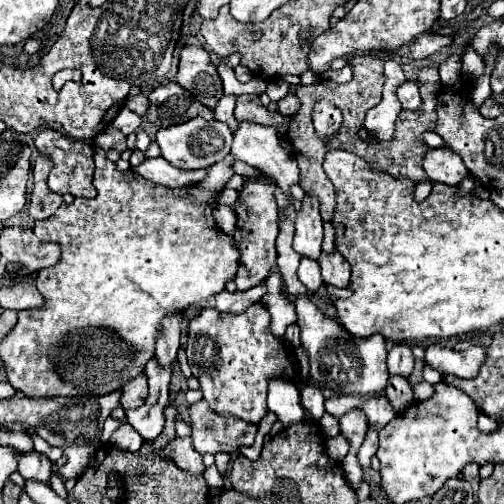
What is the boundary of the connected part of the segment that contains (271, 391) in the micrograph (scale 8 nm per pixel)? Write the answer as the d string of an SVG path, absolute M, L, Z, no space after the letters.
M274 377L272 381L268 381L268 409L278 415L284 427L296 421L310 419L302 413L304 409L298 403L298 389L290 379L282 379L282 377Z

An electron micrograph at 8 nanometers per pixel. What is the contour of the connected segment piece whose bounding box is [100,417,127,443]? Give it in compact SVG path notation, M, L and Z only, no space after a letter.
M108 417L108 419L106 419L106 421L104 422L102 434L100 436L101 443L108 442L111 434L126 422L126 418L124 418L122 421L116 421L111 417Z

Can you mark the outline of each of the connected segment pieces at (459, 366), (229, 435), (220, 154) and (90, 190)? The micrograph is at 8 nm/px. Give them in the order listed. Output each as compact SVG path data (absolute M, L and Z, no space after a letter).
M430 345L426 349L426 363L438 369L442 375L456 375L462 379L472 379L480 371L486 359L484 347L468 347L466 351L452 351L448 347Z
M202 399L190 405L192 441L198 453L234 453L240 445L252 445L258 427L236 417L222 417L214 413Z
M202 117L190 119L188 123L162 127L156 133L156 143L160 147L160 155L178 169L206 169L218 161L222 161L230 153L232 145L232 131L228 125L220 121L204 121Z
M44 129L38 133L38 137L34 139L34 147L38 149L40 155L48 155L54 163L50 175L48 175L48 187L54 191L54 193L70 193L74 197L86 197L86 199L92 199L96 197L96 189L92 185L92 173L94 173L94 161L92 161L92 147L82 143L82 141L76 141L76 139L70 139L54 129Z

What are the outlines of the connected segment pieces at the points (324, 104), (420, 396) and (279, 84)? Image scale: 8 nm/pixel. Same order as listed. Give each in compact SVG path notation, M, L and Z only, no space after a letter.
M316 101L312 111L312 121L316 134L322 141L328 141L332 135L338 133L342 125L340 109L332 107L328 101Z
M422 381L420 385L414 387L414 399L416 399L416 401L426 401L426 399L430 399L432 395L434 395L434 389L432 389L432 385L426 383L426 381Z
M281 78L270 81L266 89L266 93L270 100L279 101L280 99L284 98L286 94L288 94L287 85L289 89L289 84L287 84Z

